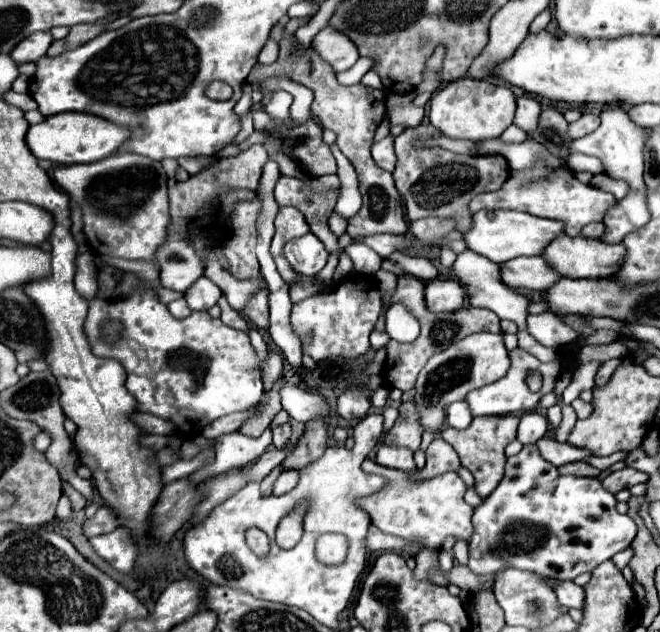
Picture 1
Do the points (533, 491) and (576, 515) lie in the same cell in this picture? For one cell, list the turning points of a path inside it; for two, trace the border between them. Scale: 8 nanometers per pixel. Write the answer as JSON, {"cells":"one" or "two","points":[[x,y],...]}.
{"cells":"one","points":[[566,516]]}

